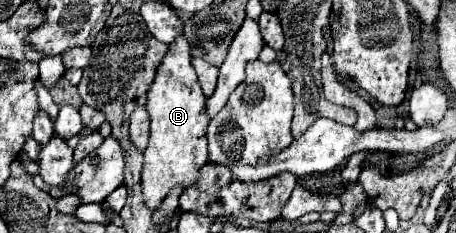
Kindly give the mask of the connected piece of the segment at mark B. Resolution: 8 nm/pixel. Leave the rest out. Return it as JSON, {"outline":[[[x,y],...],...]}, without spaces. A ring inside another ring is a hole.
{"outline":[[[184,34],[176,42],[168,44],[168,54],[162,58],[156,78],[146,94],[146,110],[150,116],[150,138],[144,150],[144,168],[142,168],[142,196],[148,208],[156,210],[166,198],[168,190],[174,184],[182,188],[196,182],[198,170],[208,162],[206,146],[206,126],[210,122],[204,114],[206,96],[198,84],[196,72],[192,68],[190,42]]]}

